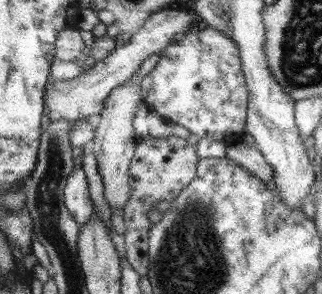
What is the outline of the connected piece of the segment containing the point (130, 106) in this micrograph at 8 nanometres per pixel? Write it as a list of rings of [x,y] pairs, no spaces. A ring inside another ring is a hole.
[[[133,78],[128,80],[121,87],[117,87],[107,96],[107,103],[104,104],[101,119],[94,130],[93,153],[97,160],[97,169],[102,176],[104,184],[104,197],[110,205],[111,210],[125,210],[125,204],[130,198],[130,183],[128,180],[128,169],[132,160],[136,143],[140,138],[134,132],[134,111],[137,109],[137,102],[141,100],[141,84],[135,84]]]

